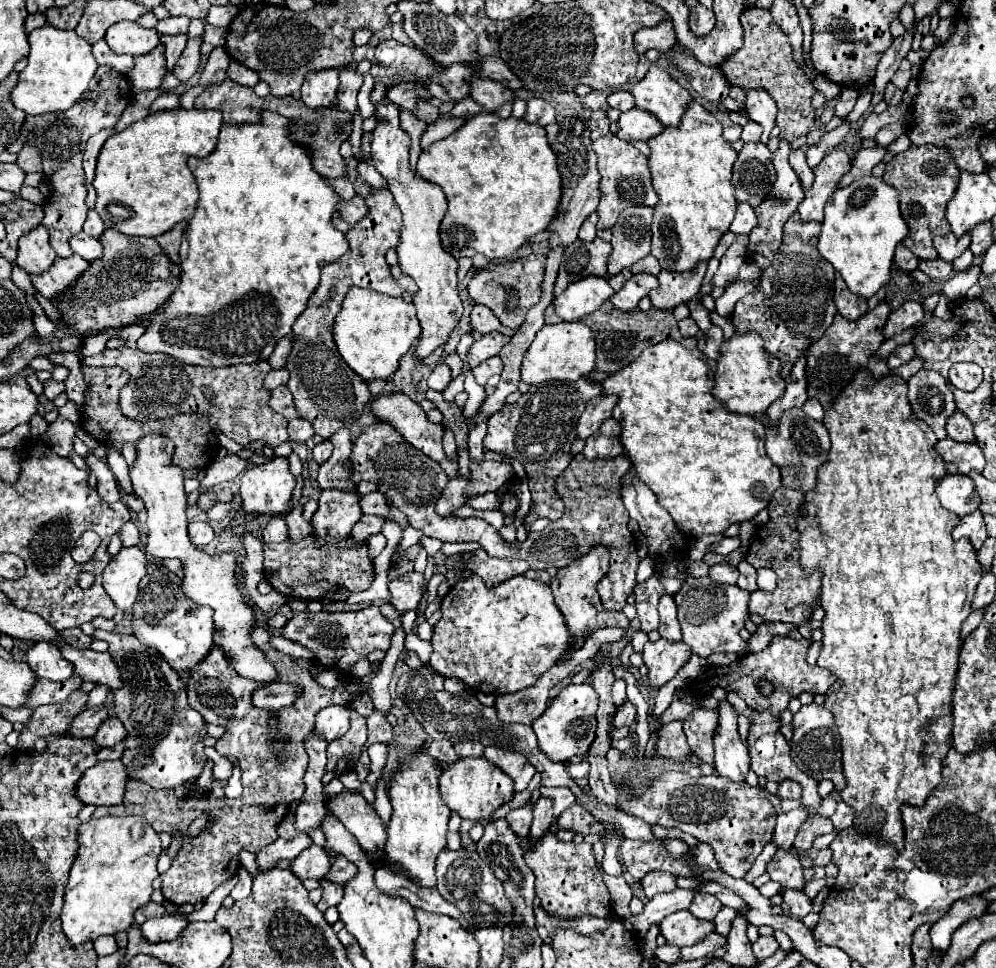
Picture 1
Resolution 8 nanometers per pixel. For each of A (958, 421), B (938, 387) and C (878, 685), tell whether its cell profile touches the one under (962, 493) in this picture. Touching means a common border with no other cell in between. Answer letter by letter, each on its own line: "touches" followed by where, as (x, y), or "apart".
A: apart
B: apart
C: touches (940, 500)

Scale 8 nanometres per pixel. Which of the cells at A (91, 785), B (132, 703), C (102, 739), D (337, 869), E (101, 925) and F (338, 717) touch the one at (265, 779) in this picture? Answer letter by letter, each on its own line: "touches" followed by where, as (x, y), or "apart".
A: touches (120, 802)
B: touches (192, 706)
C: apart
D: apart
E: touches (129, 815)
F: touches (321, 709)

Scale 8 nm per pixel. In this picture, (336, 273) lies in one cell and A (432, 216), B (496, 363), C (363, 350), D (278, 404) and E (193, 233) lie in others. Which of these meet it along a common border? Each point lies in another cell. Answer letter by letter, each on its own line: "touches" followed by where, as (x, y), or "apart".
A: touches (400, 213)
B: apart
C: touches (334, 322)
D: touches (292, 400)
E: touches (319, 281)

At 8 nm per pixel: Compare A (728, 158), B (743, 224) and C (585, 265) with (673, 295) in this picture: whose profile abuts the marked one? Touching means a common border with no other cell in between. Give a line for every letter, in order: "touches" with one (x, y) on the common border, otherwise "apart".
A: touches (685, 271)
B: apart
C: apart

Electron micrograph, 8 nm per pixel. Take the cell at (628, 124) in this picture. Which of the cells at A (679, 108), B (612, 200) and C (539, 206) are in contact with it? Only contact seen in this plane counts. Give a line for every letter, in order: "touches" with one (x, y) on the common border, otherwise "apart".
A: touches (652, 115)
B: touches (622, 139)
C: apart

